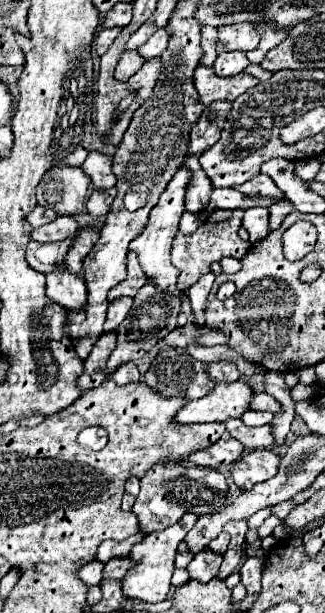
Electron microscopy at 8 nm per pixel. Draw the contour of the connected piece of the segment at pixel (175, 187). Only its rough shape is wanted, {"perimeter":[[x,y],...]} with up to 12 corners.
{"perimeter":[[180,167],[130,243],[158,289],[180,295],[180,327],[194,323],[188,297],[176,289],[172,239],[184,211],[190,171]]}

